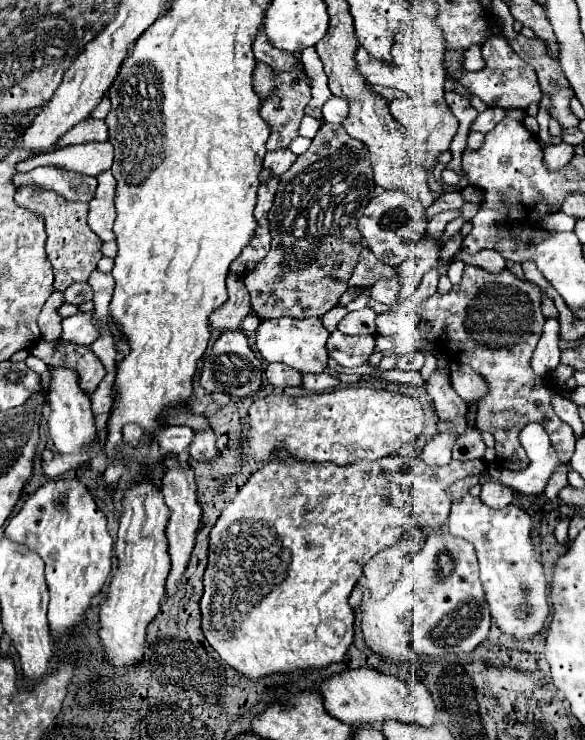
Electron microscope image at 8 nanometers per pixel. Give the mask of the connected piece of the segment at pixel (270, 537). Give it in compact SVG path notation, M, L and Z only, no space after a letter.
M276 448L276 460L266 460L260 468L248 478L248 482L238 490L236 498L222 510L220 518L216 520L214 528L210 530L210 552L208 552L208 568L204 574L204 596L200 600L202 610L202 632L208 644L220 654L220 658L234 668L238 674L260 680L270 674L290 674L296 670L310 670L310 668L324 668L328 664L340 662L354 640L354 614L348 604L350 592L362 576L364 564L384 548L390 548L404 532L410 532L412 526L420 526L422 530L440 530L450 512L450 486L466 478L470 474L480 474L484 470L484 460L452 460L444 468L430 468L420 458L402 458L402 456L388 456L374 462L354 462L348 466L336 466L332 462L316 464L316 462L300 462L290 456L286 448Z

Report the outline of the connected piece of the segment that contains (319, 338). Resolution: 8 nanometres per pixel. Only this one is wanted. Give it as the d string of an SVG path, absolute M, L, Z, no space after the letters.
M276 318L276 320L262 320L256 330L256 348L264 356L266 362L282 362L298 372L312 372L320 374L326 370L328 364L328 330L322 326L320 318Z

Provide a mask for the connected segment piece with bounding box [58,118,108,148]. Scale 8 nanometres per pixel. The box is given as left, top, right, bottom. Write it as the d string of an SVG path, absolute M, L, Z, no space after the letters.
M86 118L84 122L76 124L68 136L64 136L58 144L60 146L66 146L66 144L82 144L82 142L106 142L108 140L108 130L106 130L106 124L102 120L96 120L96 118Z

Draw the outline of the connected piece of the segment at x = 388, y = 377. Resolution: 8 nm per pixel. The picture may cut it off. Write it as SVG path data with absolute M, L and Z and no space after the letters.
M382 370L380 376L388 382L404 382L404 384L416 384L420 386L422 384L422 378L420 378L420 372L406 372L406 370Z

